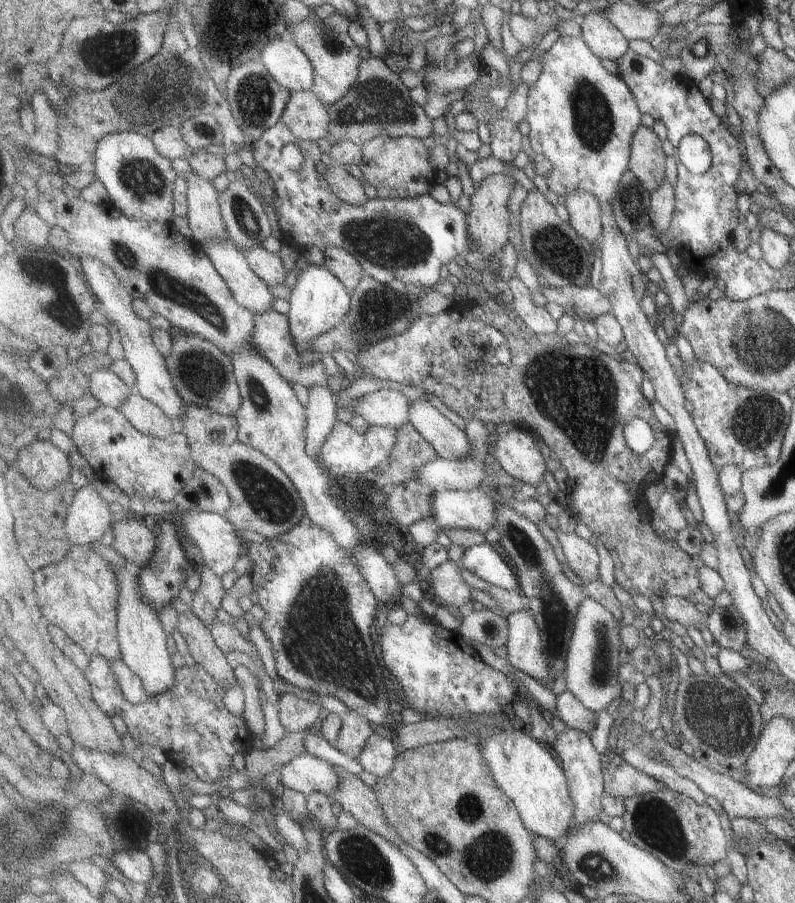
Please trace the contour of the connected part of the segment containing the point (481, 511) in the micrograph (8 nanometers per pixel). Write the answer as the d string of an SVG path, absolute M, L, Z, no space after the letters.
M483 489L437 491L432 501L433 518L442 528L457 527L489 532L498 520L498 502Z

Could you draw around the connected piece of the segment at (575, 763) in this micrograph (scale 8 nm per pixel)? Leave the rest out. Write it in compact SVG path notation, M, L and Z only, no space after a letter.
M566 729L556 735L553 749L564 768L569 790L576 804L576 816L572 820L572 826L580 827L591 821L599 821L600 814L605 812L602 805L604 793L602 754L595 750L590 734L579 729Z

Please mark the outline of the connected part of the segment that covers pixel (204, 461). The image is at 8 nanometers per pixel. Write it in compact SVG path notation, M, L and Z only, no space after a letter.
M239 440L232 445L193 441L191 448L196 466L219 477L229 489L232 505L224 517L238 531L251 530L271 539L289 532L305 518L304 500L291 477L263 452Z

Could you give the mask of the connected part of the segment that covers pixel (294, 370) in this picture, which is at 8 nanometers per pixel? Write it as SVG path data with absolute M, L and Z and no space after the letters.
M274 309L264 312L263 314L256 314L256 330L254 331L254 341L256 342L256 349L278 368L278 371L288 380L305 386L310 389L315 385L323 385L333 389L335 392L338 384L331 376L327 375L327 370L323 366L323 362L315 362L314 364L304 364L301 362L299 350L294 344L294 338L290 333L290 322L288 313L279 313Z

